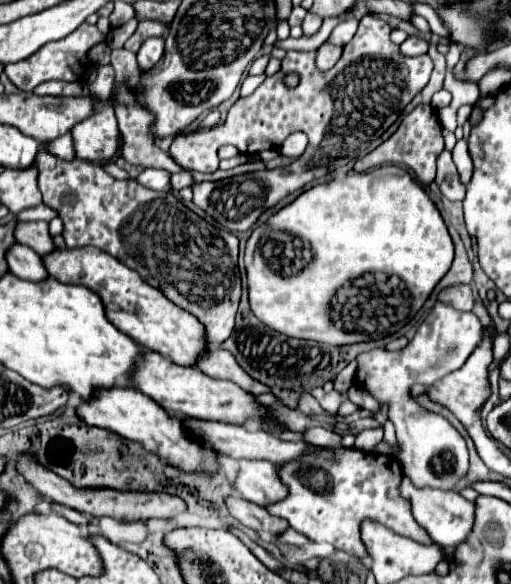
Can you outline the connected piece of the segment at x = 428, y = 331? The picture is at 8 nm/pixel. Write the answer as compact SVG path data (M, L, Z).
M440 301L432 313L418 327L414 339L400 351L372 349L370 353L358 355L356 381L380 403L390 405L390 421L396 427L396 439L400 445L398 461L402 473L412 479L416 487L436 487L454 491L456 483L468 471L468 449L464 437L444 419L424 411L412 397L410 387L414 383L432 385L444 375L460 369L468 355L482 339L482 323L474 313L460 313Z

